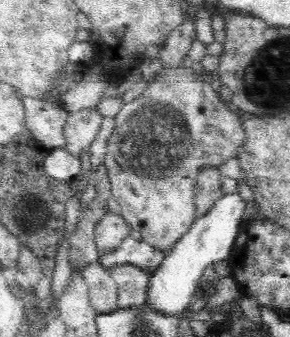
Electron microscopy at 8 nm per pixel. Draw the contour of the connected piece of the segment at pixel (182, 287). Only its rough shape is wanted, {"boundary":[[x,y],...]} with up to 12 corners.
{"boundary":[[223,194],[152,273],[144,306],[188,314],[208,266],[228,260],[244,219]]}

